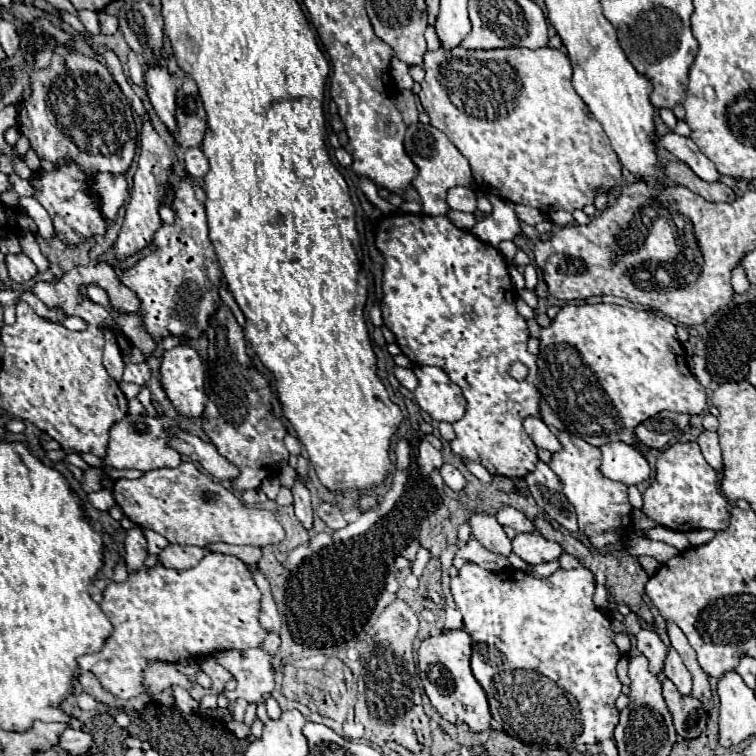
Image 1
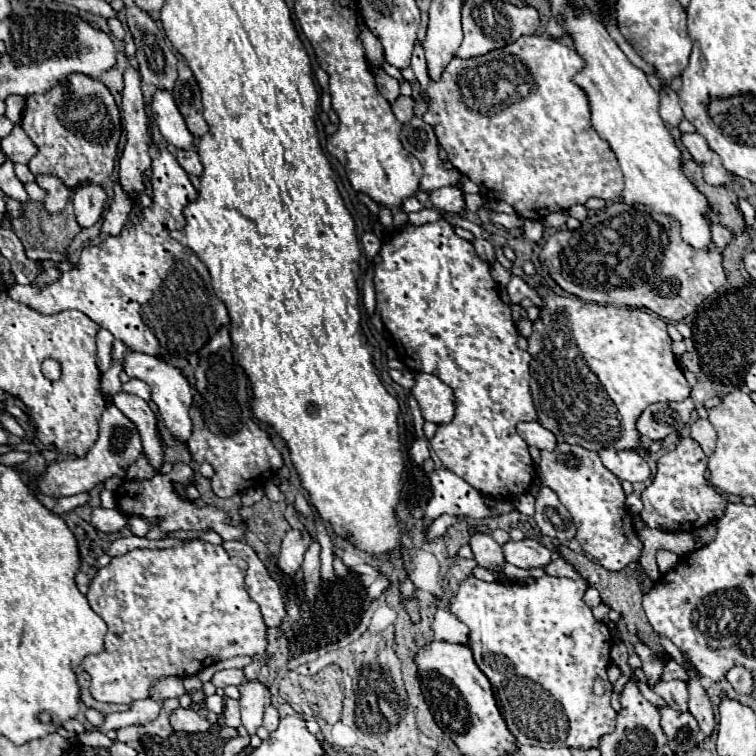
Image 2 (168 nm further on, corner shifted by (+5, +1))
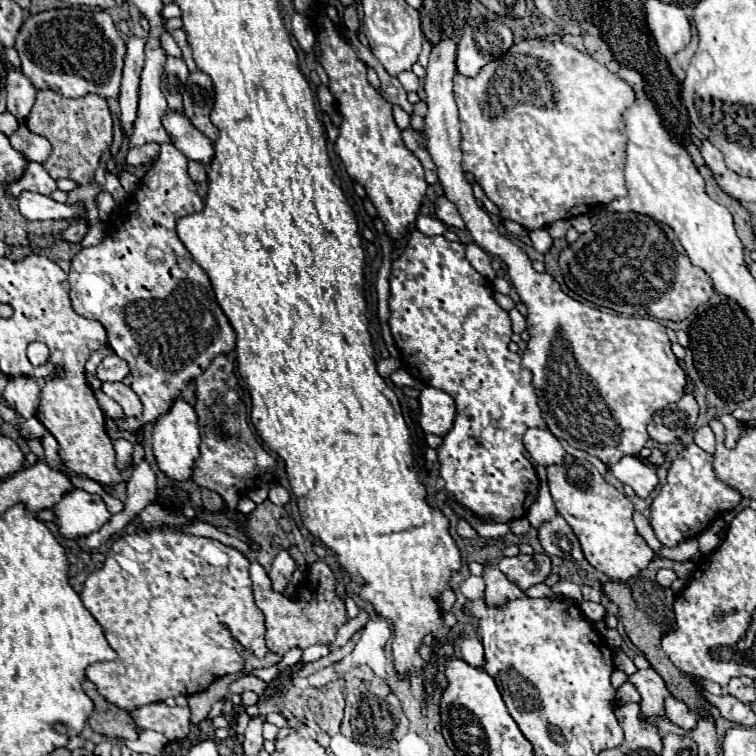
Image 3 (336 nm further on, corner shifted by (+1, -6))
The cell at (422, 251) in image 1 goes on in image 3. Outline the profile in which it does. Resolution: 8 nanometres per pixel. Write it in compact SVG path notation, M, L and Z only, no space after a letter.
M415 230L409 234L407 238L407 250L393 262L391 266L391 276L389 276L389 284L391 284L391 296L389 296L389 326L391 326L391 334L393 340L397 344L397 348L401 350L401 356L407 360L409 366L405 366L405 370L417 378L419 382L439 388L443 392L447 392L449 396L453 396L455 404L457 404L457 418L453 428L443 436L443 444L437 448L437 456L439 456L439 464L441 464L441 478L447 482L445 488L449 492L453 492L453 496L457 496L457 500L461 500L461 504L465 504L465 508L473 508L473 512L477 512L477 516L493 516L493 520L515 520L515 518L523 518L529 510L529 506L533 504L533 500L537 498L539 492L539 478L537 472L533 468L533 464L525 458L525 448L523 448L523 434L525 430L537 426L537 428L547 428L545 420L541 416L541 410L537 406L537 396L535 396L535 388L533 388L533 374L521 364L521 356L513 354L507 346L511 342L511 318L509 314L495 302L493 298L493 286L491 282L481 276L465 258L465 244L461 242L449 242L445 236L425 236L423 232Z

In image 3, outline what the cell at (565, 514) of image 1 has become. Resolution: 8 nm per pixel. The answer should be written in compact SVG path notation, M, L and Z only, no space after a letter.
M561 514L553 516L551 520L547 520L539 526L539 542L549 556L571 558L575 562L583 560L579 540Z

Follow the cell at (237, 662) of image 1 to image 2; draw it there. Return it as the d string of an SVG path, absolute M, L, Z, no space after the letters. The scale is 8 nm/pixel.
M245 681L241 687L241 721L249 735L255 735L255 731L261 727L263 711L267 705L267 687L259 681Z

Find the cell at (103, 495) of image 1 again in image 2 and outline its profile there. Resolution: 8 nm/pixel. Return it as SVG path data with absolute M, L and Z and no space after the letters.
M79 493L79 495L71 495L71 497L61 497L61 499L57 499L57 503L53 507L53 513L57 513L57 515L59 513L67 513L67 511L75 509L77 505L83 505L87 499L89 499L87 493Z

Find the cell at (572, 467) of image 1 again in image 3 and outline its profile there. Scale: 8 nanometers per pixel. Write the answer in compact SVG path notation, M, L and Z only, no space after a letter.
M567 454L563 464L553 464L547 468L547 480L557 512L573 528L587 562L595 570L607 574L611 580L625 582L647 568L655 552L635 530L635 524L631 520L633 504L625 494L611 486L591 462Z

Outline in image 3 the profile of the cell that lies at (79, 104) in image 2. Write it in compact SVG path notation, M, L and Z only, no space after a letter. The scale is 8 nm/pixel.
M39 90L25 124L33 134L45 136L53 146L51 156L43 164L47 174L53 180L69 178L79 186L93 182L99 160L113 142L113 120L109 106L107 100L97 94L87 94L83 98L65 98L53 90Z

